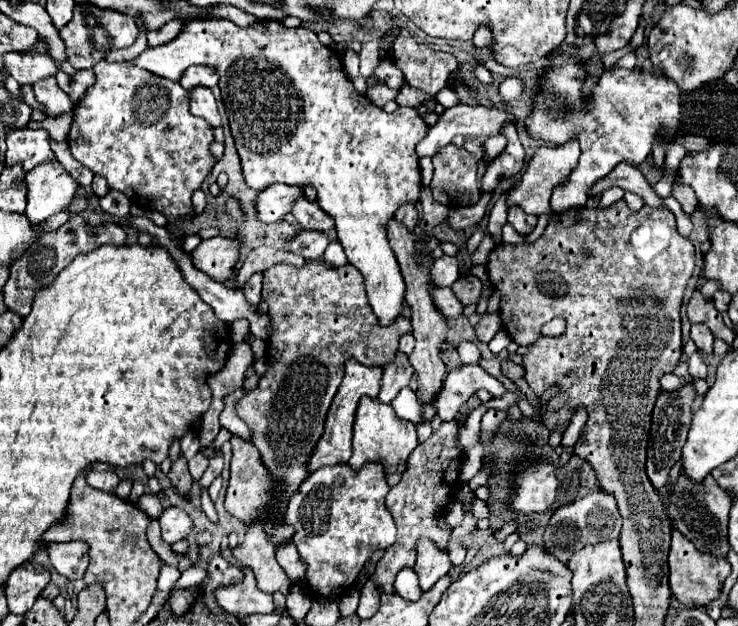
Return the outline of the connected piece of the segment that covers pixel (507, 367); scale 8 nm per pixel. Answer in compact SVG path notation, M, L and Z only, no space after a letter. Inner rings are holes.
M505 362L503 364L503 374L511 380L511 382L515 382L515 380L519 380L521 376L525 376L525 372L523 372L523 366L519 366L519 364L513 364L513 362Z

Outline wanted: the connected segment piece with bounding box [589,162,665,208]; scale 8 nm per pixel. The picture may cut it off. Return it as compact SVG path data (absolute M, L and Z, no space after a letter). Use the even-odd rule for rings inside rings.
M625 162L617 164L613 168L613 172L609 172L607 178L603 178L595 184L595 190L589 192L589 196L605 192L607 188L613 188L613 186L619 186L623 190L629 190L629 192L641 196L645 200L645 204L651 208L665 208L663 198L651 188L651 184L645 180L645 176L639 172L639 168L635 168L631 164L625 164Z

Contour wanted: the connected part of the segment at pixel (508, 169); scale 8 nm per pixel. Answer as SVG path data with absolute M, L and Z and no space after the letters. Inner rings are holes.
M513 124L505 126L505 138L509 140L507 148L487 166L487 172L483 176L481 182L481 194L491 194L497 184L501 182L501 178L511 178L513 174L517 174L523 168L523 160L525 160L525 150L521 148L517 130Z

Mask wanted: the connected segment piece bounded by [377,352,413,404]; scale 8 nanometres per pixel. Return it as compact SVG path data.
M397 352L395 360L391 364L387 364L387 368L383 368L383 380L381 380L381 392L379 392L379 400L389 404L401 388L405 388L413 376L413 368L409 364L409 356L403 352Z

